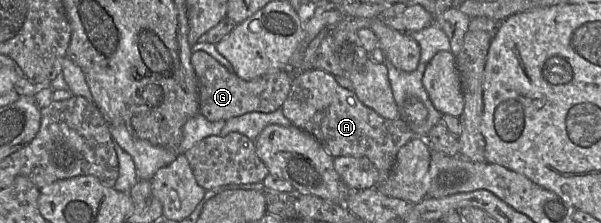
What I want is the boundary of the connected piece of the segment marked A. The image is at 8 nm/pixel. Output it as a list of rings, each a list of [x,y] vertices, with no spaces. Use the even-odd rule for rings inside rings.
[[[315,68],[293,76],[281,110],[291,125],[311,134],[332,157],[368,158],[379,172],[379,184],[388,178],[399,149],[416,137],[400,118],[388,120],[379,116],[362,104],[353,91],[341,87],[335,76]]]

